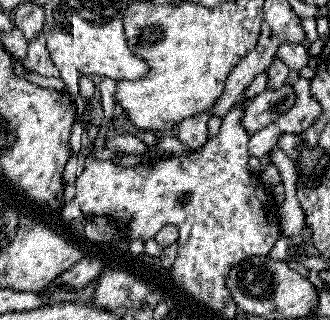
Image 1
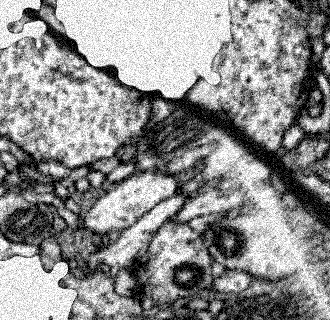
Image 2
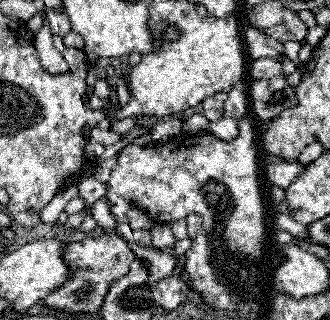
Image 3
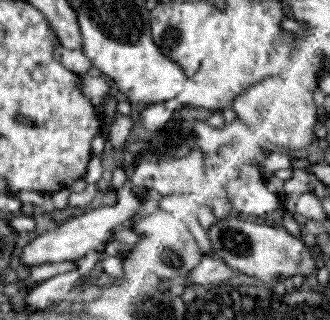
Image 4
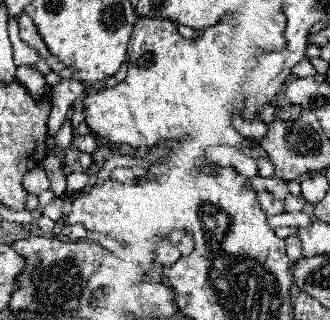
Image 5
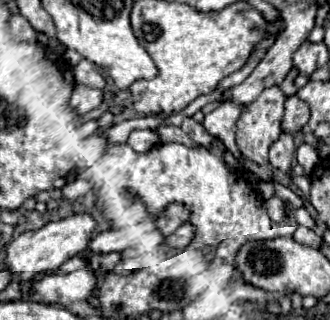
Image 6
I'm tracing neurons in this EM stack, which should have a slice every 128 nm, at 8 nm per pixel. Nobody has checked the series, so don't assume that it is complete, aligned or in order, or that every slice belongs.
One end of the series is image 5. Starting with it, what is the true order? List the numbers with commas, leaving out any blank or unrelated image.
5, 3, 1, 6, 4, 2

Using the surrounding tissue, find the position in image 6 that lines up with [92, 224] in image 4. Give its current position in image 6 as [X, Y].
[89, 215]

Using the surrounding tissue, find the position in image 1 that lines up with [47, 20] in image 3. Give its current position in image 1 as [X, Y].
[14, 45]

